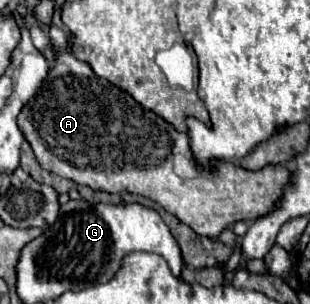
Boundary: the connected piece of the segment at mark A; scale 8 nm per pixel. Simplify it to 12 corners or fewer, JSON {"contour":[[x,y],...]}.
{"contour":[[58,53],[18,125],[46,171],[198,235],[278,207],[288,167],[200,169],[186,133]]}

